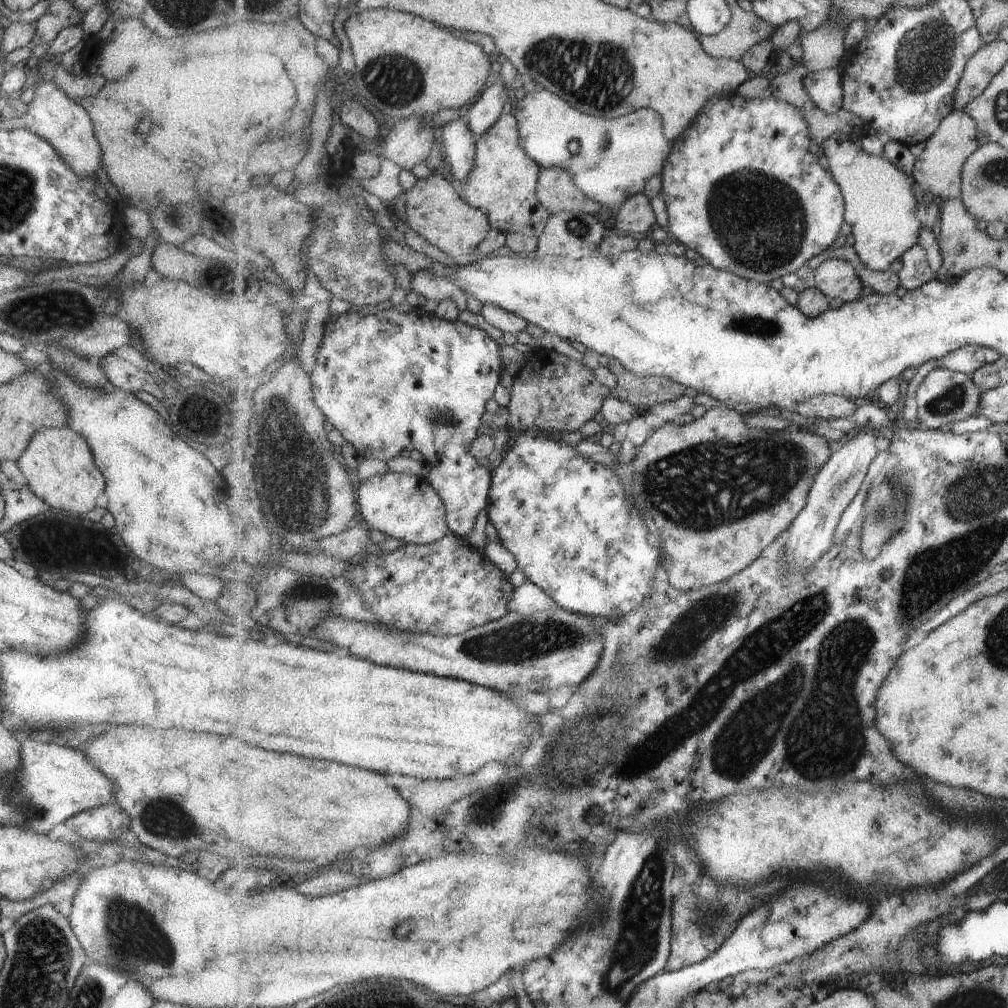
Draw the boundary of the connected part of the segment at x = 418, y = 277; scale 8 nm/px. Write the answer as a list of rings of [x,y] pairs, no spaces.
[[[421,269],[410,275],[411,290],[421,294],[426,299],[437,300],[440,303],[451,297],[458,304],[461,311],[468,308],[468,294],[451,279],[427,269]]]

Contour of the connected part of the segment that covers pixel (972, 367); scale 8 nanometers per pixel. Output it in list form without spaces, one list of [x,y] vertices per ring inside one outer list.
[[[967,345],[949,353],[947,357],[937,361],[937,368],[943,367],[952,371],[972,375],[981,367],[997,362],[1002,358],[997,350],[977,345]]]

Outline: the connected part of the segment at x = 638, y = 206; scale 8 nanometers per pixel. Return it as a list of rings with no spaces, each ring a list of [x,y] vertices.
[[[641,194],[633,195],[624,202],[616,214],[614,226],[621,234],[641,237],[649,235],[655,222],[657,218],[651,208],[651,199]]]

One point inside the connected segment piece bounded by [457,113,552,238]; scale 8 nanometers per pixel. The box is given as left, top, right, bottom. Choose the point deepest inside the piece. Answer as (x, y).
(503, 183)

